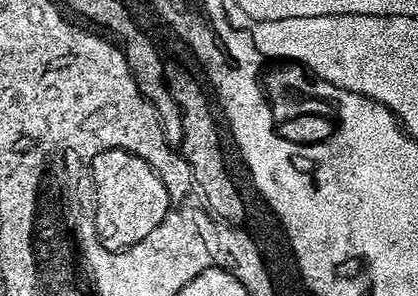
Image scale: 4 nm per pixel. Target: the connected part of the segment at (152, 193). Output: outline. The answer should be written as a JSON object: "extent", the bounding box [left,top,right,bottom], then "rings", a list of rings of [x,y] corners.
{"extent":[92,149,170,250],"rings":[[[122,149],[96,156],[92,167],[96,228],[102,246],[109,250],[127,250],[138,246],[163,228],[170,211],[170,193],[166,179],[157,174],[149,161]]]}

